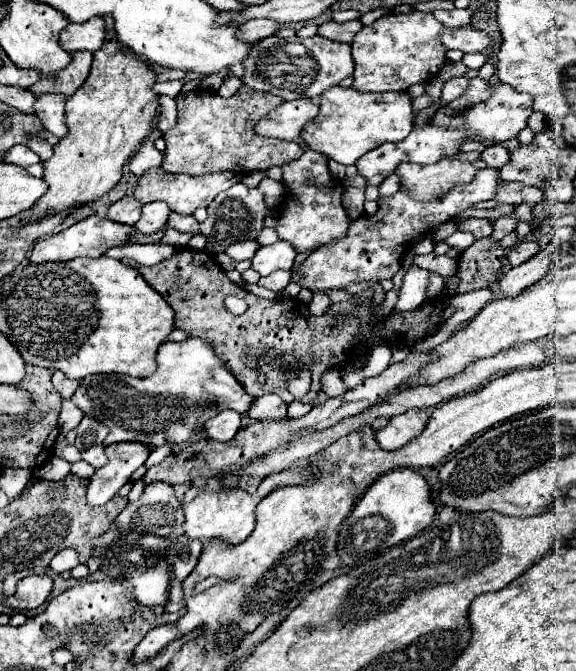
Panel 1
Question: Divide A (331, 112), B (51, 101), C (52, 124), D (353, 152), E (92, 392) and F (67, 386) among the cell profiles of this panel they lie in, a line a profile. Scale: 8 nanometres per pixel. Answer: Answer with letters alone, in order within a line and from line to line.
A D
B C
E
F

